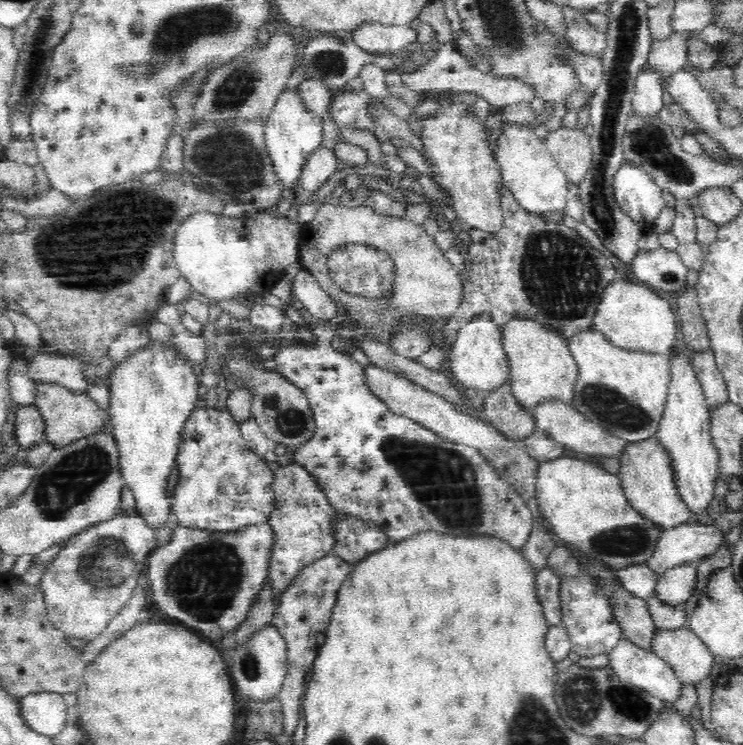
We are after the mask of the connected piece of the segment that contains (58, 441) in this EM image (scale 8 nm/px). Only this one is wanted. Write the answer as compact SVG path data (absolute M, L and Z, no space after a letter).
M38 384L38 396L35 405L45 420L45 438L56 450L65 449L83 438L106 433L109 429L107 410L102 409L86 392L73 393L56 385Z

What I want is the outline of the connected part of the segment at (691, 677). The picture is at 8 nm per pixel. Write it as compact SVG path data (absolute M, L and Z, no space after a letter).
M654 625L647 644L658 658L673 666L682 683L700 683L709 674L713 664L713 655L704 647L696 633L686 627L666 630Z

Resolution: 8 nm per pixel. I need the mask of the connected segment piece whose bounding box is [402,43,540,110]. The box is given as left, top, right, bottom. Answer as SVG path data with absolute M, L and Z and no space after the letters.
M446 43L438 50L437 55L433 56L428 65L421 70L421 73L414 73L413 76L403 77L405 86L421 95L420 90L426 90L436 86L440 90L451 88L452 90L461 90L461 92L476 93L478 97L484 98L488 104L491 104L493 110L498 110L503 106L520 102L520 100L532 101L539 98L540 91L533 82L528 82L525 78L516 78L515 76L498 76L493 72L482 72L478 70L474 63L460 54L452 43Z

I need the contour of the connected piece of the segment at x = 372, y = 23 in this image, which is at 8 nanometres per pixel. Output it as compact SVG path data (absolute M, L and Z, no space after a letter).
M363 19L352 28L353 41L372 54L394 54L417 38L417 32L405 23L382 22L381 19Z

